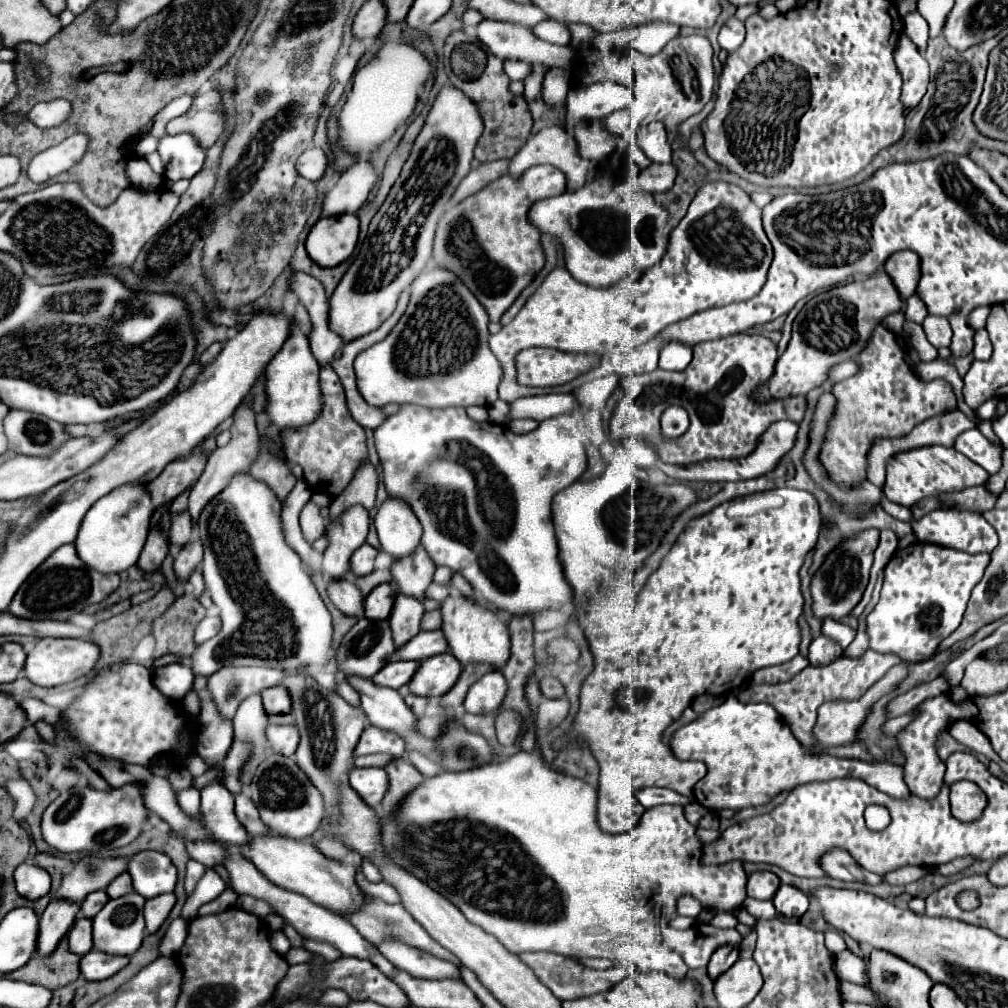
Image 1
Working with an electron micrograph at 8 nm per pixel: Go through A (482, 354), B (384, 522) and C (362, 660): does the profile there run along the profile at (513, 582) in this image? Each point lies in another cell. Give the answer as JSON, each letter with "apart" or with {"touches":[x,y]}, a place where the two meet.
{"A":{"touches":[433,408]},"B":{"touches":[413,514]},"C":"apart"}

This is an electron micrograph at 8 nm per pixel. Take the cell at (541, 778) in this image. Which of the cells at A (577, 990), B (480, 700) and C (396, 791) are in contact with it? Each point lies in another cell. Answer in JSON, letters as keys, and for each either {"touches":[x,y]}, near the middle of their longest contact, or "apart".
{"A":{"touches":[550,951]},"B":"apart","C":{"touches":[401,799]}}

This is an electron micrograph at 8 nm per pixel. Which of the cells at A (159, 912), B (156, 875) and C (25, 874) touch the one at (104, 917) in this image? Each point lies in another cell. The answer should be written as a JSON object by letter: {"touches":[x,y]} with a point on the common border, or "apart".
{"A":{"touches":[143,917]},"B":{"touches":[140,894]},"C":"apart"}

